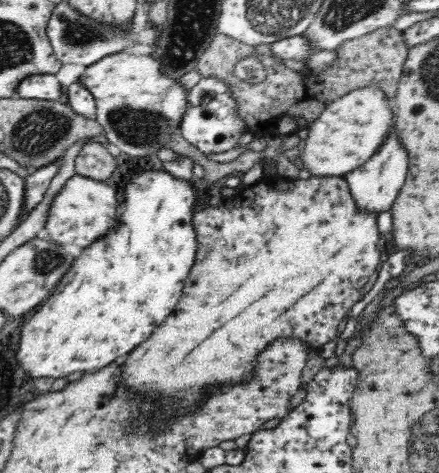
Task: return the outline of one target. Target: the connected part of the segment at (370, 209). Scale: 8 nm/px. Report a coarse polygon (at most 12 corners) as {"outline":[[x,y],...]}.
{"outline":[[395,125],[361,167],[346,173],[356,208],[392,208],[408,173]]}

